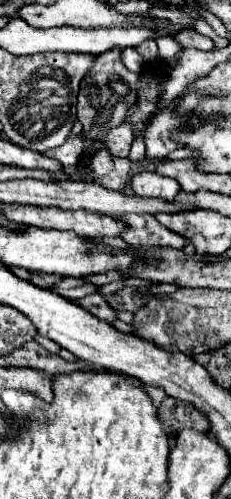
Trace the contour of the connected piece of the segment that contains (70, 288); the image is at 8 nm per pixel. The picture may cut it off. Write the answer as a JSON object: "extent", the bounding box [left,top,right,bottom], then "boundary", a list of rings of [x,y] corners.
{"extent":[52,278,98,300],"boundary":[[[62,278],[60,282],[56,282],[52,286],[52,290],[56,294],[64,296],[66,300],[80,300],[80,298],[84,298],[88,294],[94,294],[98,288],[88,284],[88,282],[84,282],[82,278]]]}

